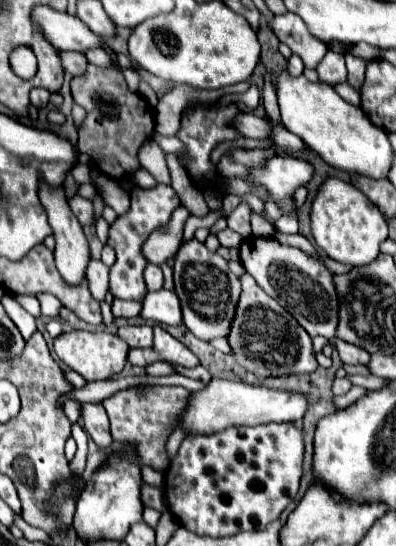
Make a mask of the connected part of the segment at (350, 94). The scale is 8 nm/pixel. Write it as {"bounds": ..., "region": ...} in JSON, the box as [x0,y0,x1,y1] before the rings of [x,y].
{"bounds":[333,82,360,106],"region":[[[347,82],[334,85],[333,88],[345,101],[354,106],[360,106],[360,94],[358,97],[358,91],[349,86]]]}

